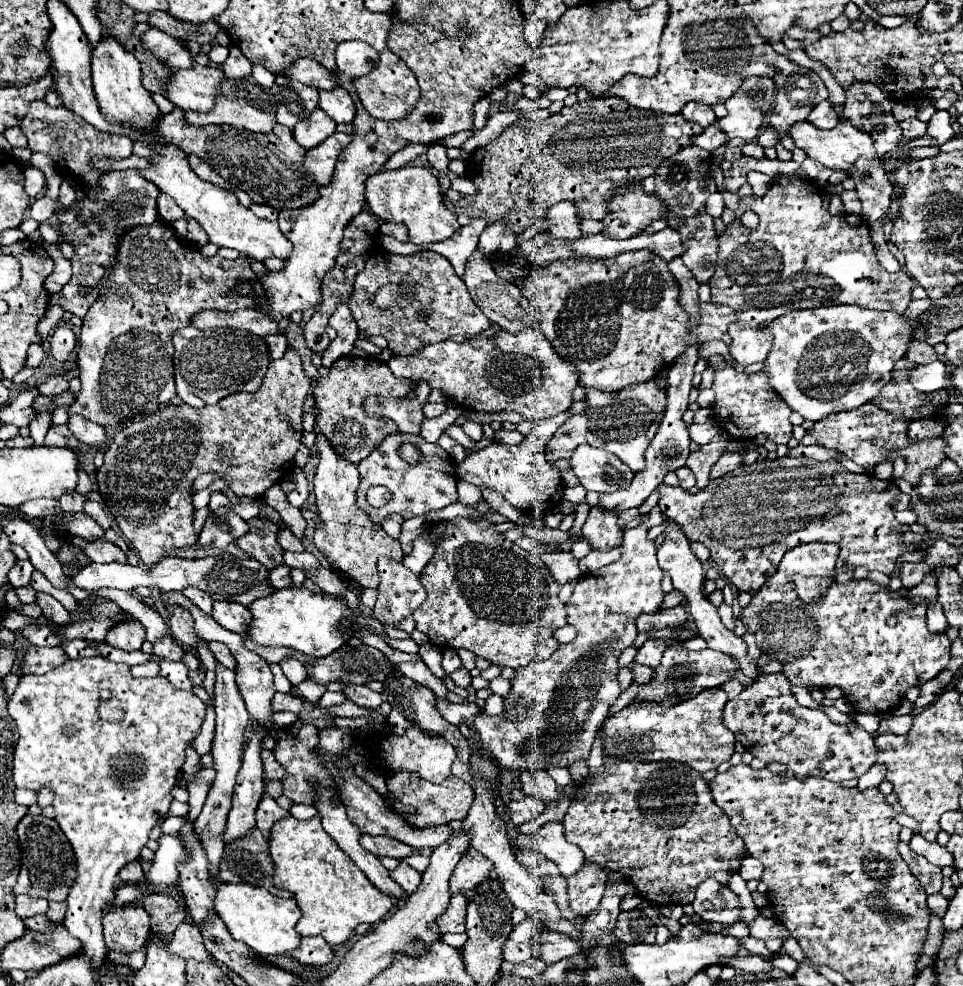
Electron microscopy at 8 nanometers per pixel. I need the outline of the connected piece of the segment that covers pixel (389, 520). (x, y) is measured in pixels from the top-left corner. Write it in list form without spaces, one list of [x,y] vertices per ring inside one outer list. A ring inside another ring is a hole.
[[[391,514],[383,520],[383,530],[393,536],[393,538],[399,538],[399,530],[401,530],[401,524],[403,524],[403,518],[401,514]]]

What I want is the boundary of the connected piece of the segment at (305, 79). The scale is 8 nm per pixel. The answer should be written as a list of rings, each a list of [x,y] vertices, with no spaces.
[[[299,58],[293,64],[293,68],[287,68],[283,74],[293,78],[293,80],[299,80],[303,84],[311,84],[311,86],[315,86],[319,90],[331,90],[331,88],[339,86],[335,82],[335,76],[339,74],[339,70],[327,70],[327,68],[323,68],[319,62],[315,62],[311,58]]]

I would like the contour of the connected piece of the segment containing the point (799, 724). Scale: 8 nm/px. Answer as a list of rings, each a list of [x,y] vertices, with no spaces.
[[[761,674],[749,682],[739,696],[729,700],[723,710],[725,726],[735,738],[763,764],[781,762],[797,778],[827,778],[833,782],[853,780],[877,762],[877,748],[861,726],[837,726],[823,710],[811,710],[797,704],[791,682],[785,674]]]

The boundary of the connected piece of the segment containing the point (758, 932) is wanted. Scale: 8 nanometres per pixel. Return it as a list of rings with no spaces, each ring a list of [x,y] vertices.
[[[757,916],[749,924],[749,932],[753,938],[763,938],[763,940],[767,940],[767,938],[781,938],[783,940],[785,936],[789,936],[787,928],[779,920],[763,918],[763,916]]]

